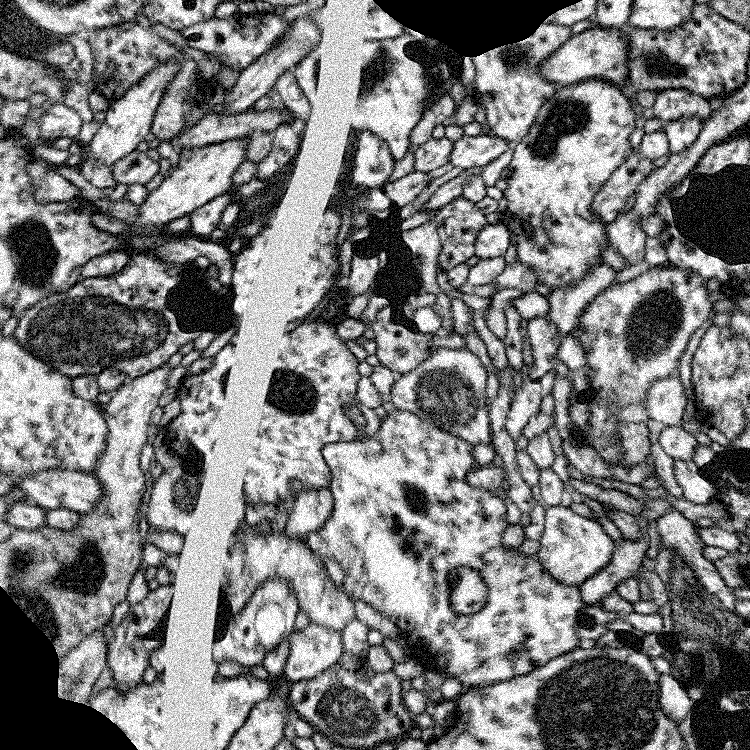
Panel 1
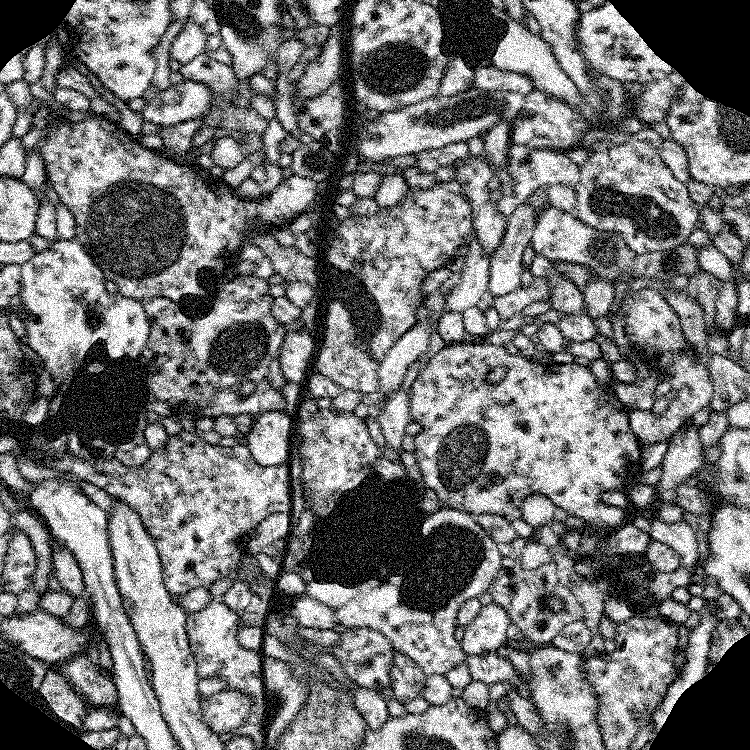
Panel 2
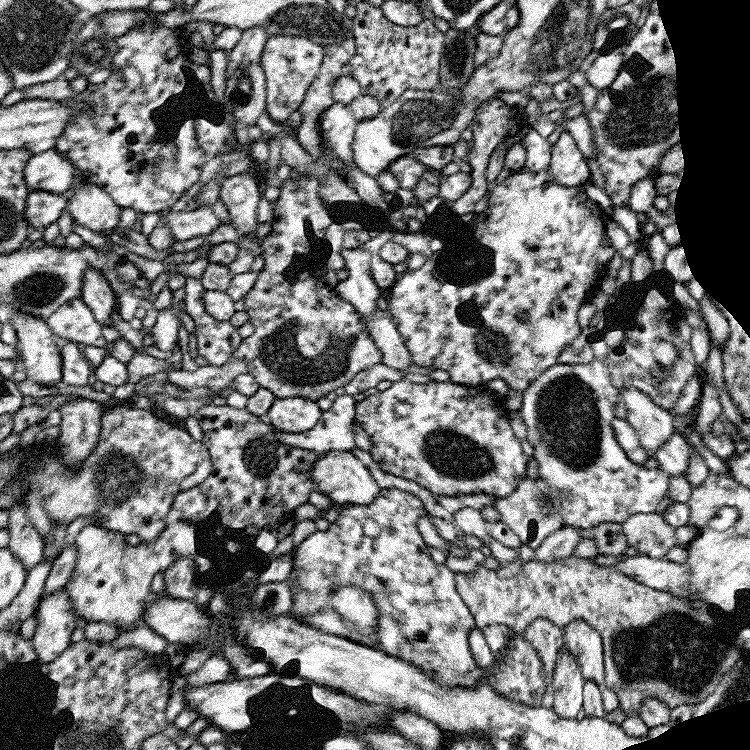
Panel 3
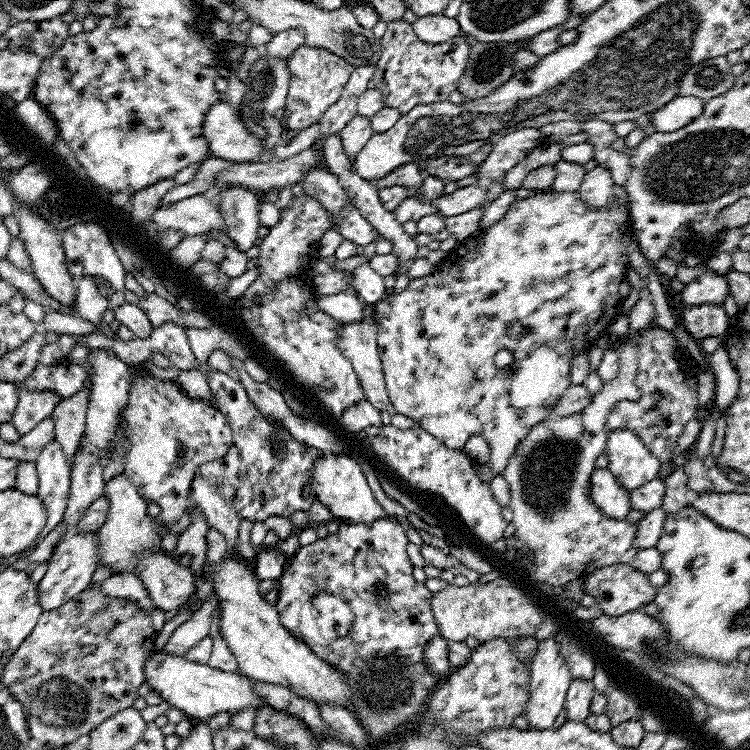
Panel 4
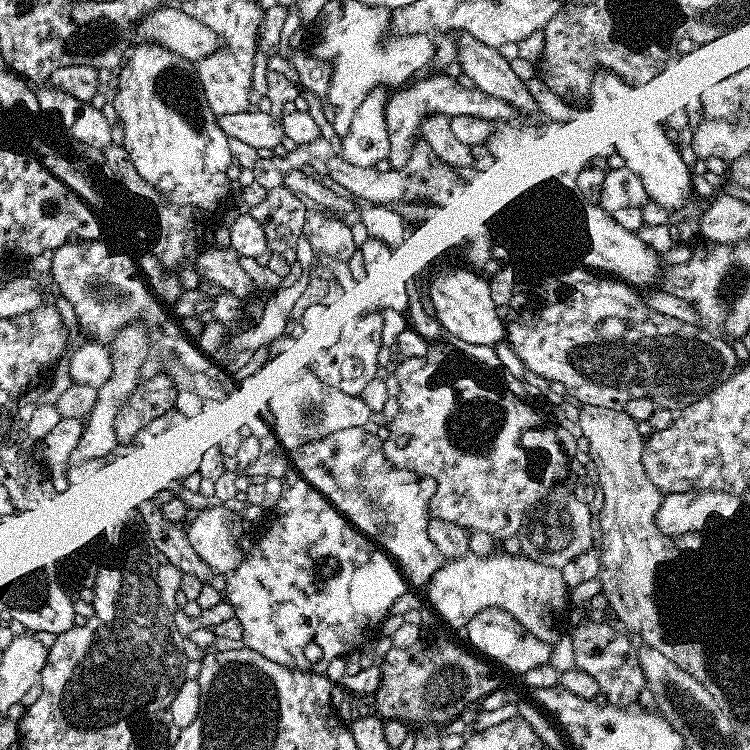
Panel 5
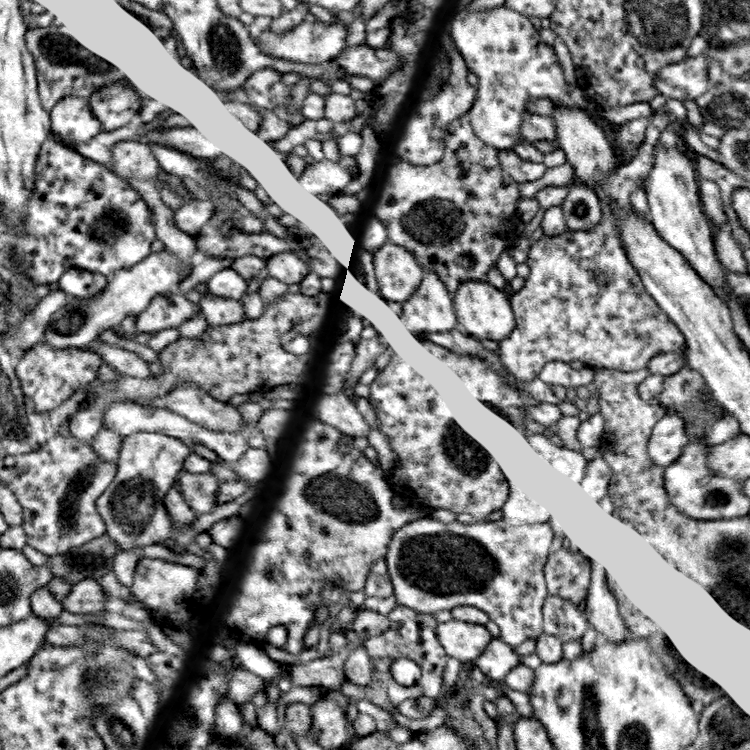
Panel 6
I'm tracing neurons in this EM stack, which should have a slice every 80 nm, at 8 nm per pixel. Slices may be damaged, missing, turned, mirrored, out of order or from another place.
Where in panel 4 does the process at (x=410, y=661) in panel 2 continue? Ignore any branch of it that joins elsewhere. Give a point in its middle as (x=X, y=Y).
(x=618, y=589)

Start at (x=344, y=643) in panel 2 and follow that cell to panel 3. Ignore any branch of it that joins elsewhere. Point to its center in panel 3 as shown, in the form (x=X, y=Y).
(x=610, y=538)

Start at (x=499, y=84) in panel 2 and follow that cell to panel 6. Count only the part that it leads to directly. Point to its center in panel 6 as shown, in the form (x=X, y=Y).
(x=30, y=332)

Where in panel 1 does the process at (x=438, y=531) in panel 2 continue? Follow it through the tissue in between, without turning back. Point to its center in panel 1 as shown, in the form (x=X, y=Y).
(x=238, y=568)

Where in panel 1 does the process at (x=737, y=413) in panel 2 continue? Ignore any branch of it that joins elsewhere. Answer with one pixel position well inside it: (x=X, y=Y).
(x=674, y=703)

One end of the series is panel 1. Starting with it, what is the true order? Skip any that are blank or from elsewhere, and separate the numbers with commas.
1, 5, 4, 3, 6, 2

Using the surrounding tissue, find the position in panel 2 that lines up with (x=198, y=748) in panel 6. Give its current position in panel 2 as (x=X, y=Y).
(x=744, y=510)

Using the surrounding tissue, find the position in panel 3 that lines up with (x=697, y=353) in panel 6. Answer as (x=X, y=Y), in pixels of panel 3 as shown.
(x=482, y=690)

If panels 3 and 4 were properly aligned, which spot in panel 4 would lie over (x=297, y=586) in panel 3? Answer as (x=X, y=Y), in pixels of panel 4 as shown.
(x=286, y=590)

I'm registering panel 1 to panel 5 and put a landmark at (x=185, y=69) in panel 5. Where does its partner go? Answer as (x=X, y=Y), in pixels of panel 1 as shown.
(x=555, y=96)

